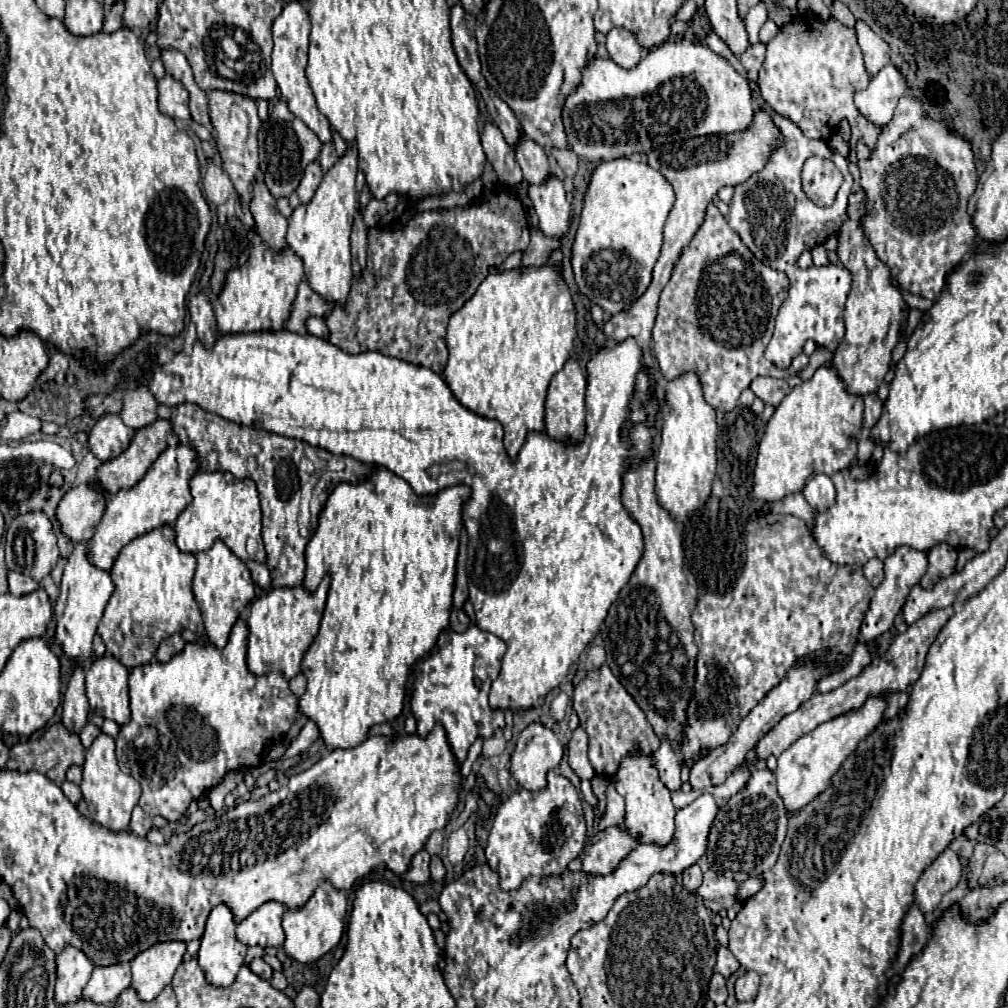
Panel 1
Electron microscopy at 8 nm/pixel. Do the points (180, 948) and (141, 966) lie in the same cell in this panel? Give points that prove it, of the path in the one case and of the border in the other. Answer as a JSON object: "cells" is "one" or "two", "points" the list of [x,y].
{"cells":"one","points":[[166,949],[146,966]]}

